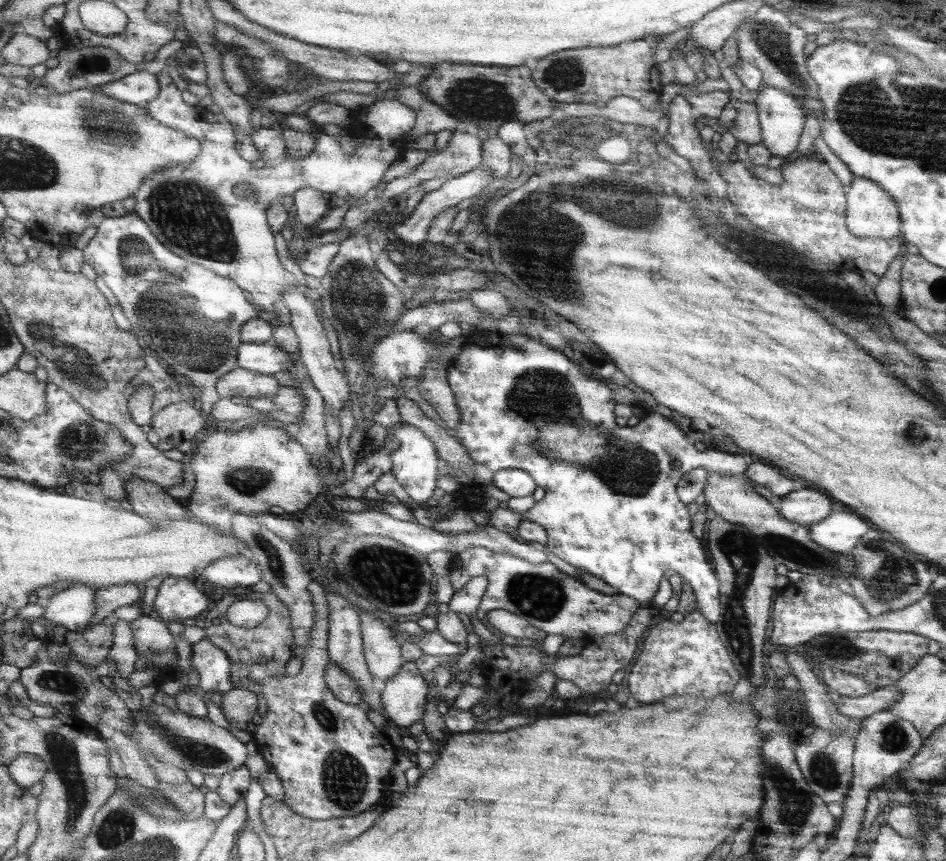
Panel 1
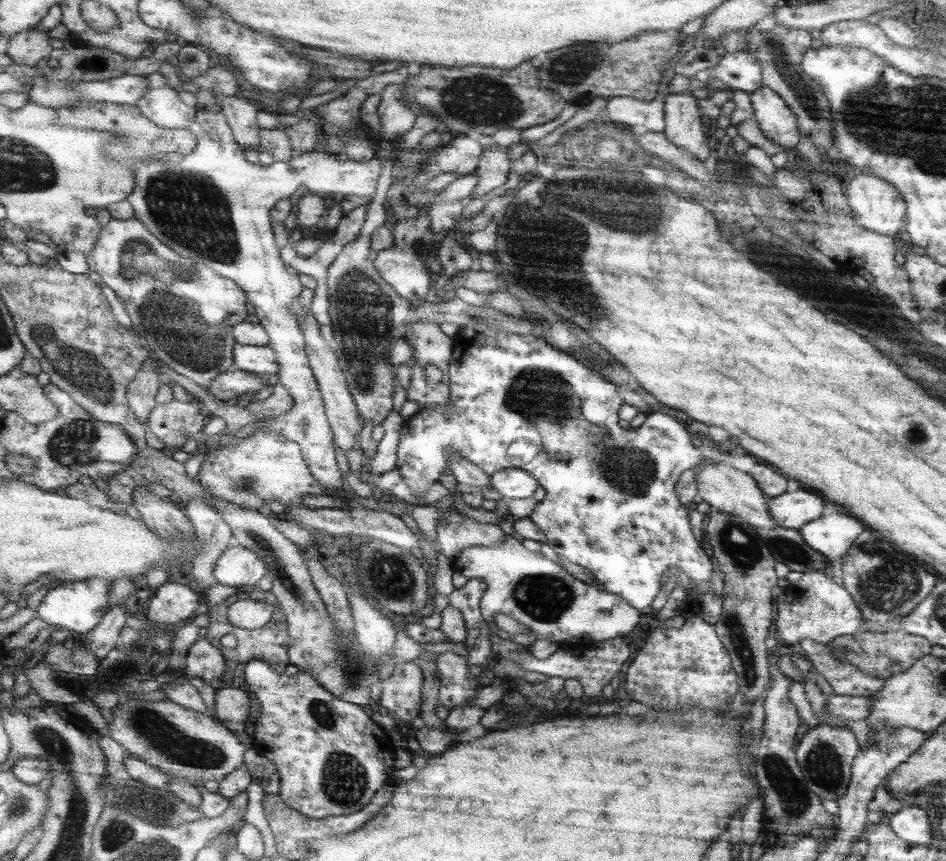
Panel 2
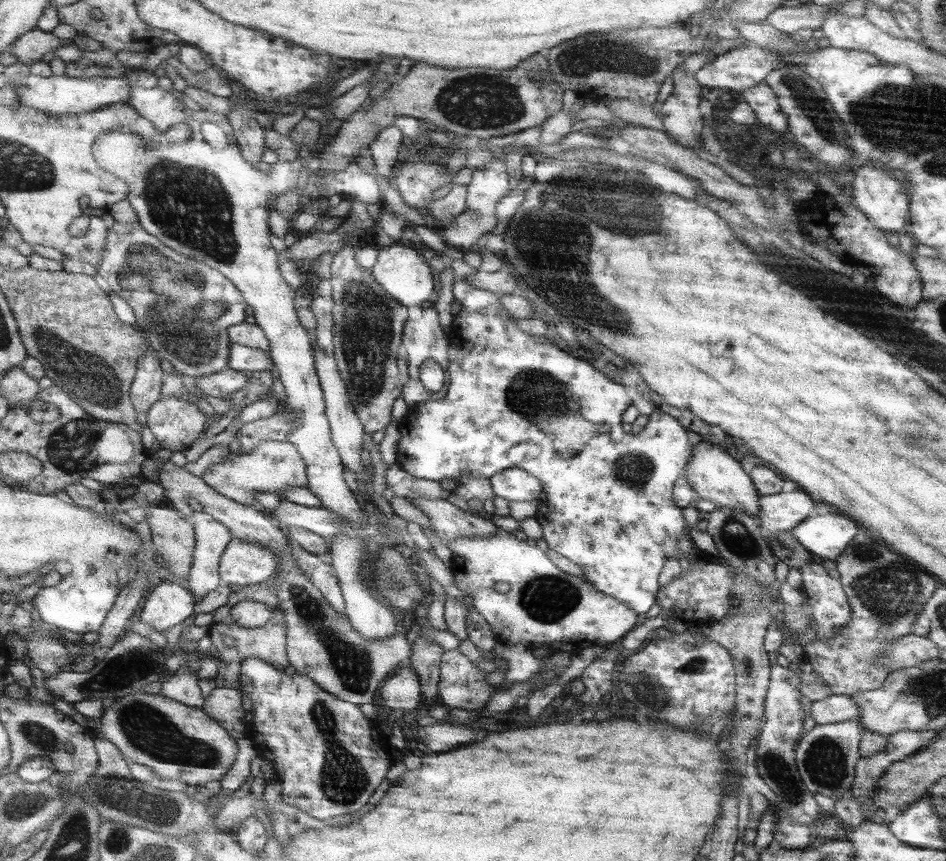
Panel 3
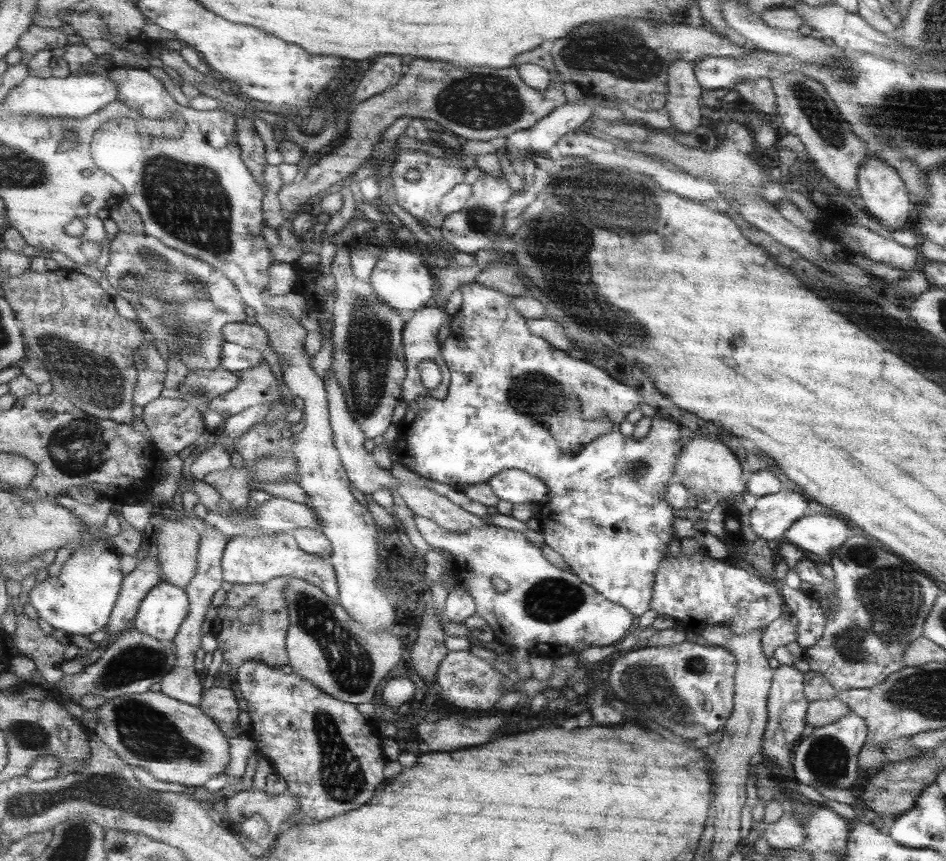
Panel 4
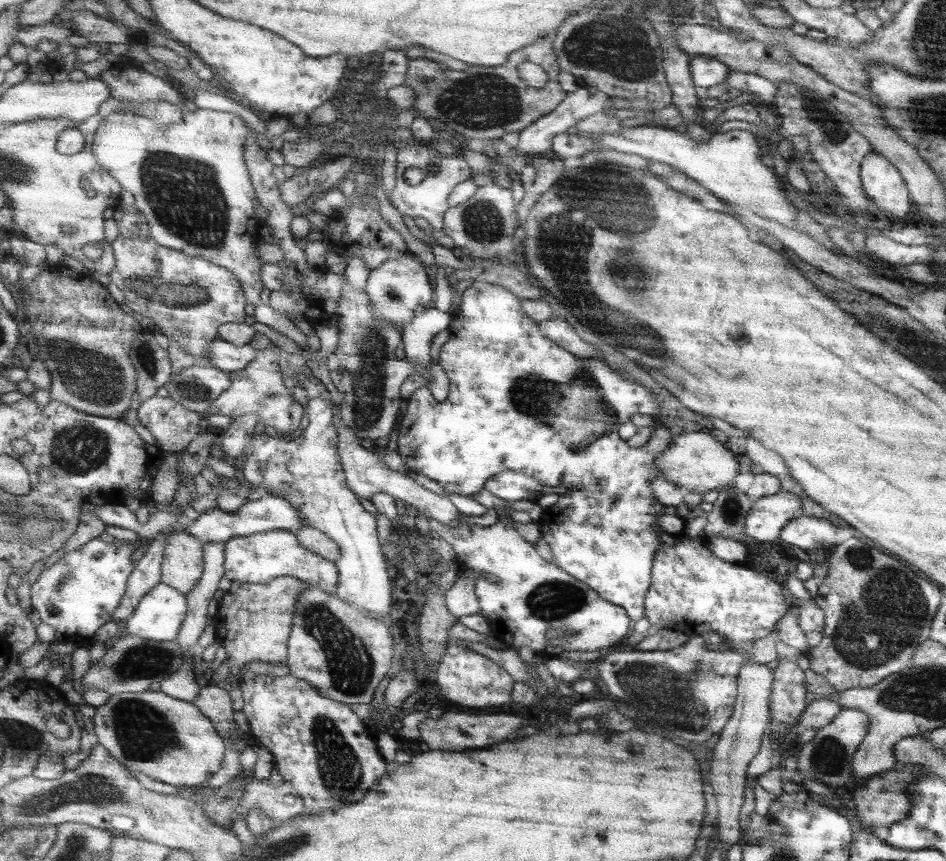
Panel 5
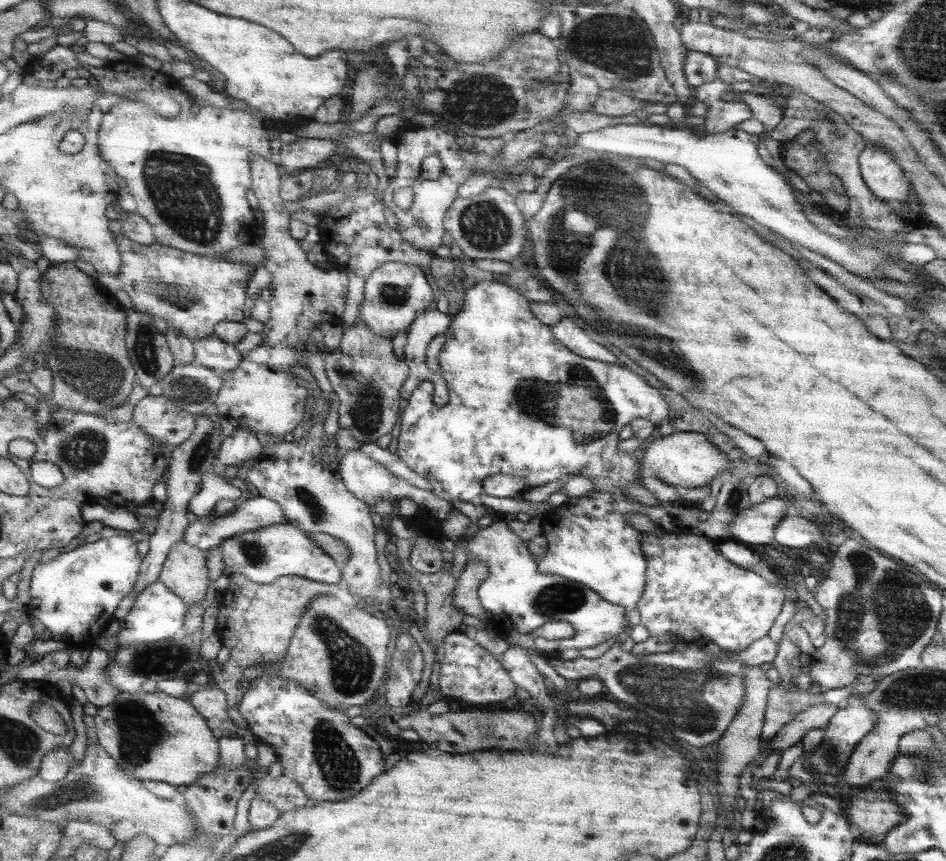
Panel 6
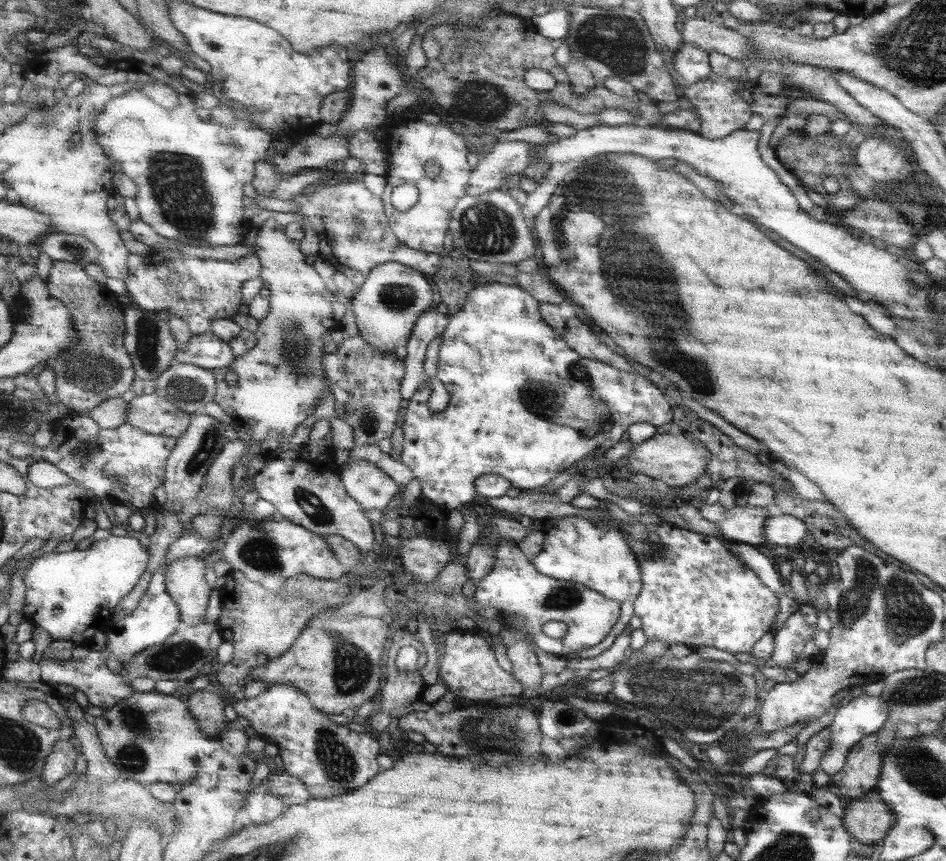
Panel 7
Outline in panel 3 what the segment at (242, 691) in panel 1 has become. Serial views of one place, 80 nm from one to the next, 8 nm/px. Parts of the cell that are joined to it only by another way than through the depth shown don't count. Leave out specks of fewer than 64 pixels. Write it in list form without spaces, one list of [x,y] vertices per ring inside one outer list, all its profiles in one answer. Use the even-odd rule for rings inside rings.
[[[215,687],[206,699],[203,710],[220,722],[237,740],[244,736],[245,706],[240,688]]]

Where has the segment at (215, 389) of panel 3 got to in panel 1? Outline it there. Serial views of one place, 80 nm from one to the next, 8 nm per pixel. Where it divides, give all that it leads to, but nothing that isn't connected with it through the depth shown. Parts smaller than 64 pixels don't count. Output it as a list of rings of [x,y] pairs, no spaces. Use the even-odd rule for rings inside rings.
[[[238,367],[236,370],[225,374],[217,383],[217,392],[221,398],[275,398],[281,384],[273,376],[250,372]]]

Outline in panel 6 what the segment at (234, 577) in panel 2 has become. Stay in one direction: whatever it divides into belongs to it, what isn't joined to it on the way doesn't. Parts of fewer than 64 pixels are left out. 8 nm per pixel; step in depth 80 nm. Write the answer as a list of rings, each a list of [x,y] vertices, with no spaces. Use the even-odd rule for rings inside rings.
[[[290,523],[271,525],[260,531],[232,536],[221,544],[221,549],[226,576],[242,574],[257,584],[270,585],[281,577],[301,576],[336,586],[340,584],[344,573],[336,559],[317,546],[307,531]]]

